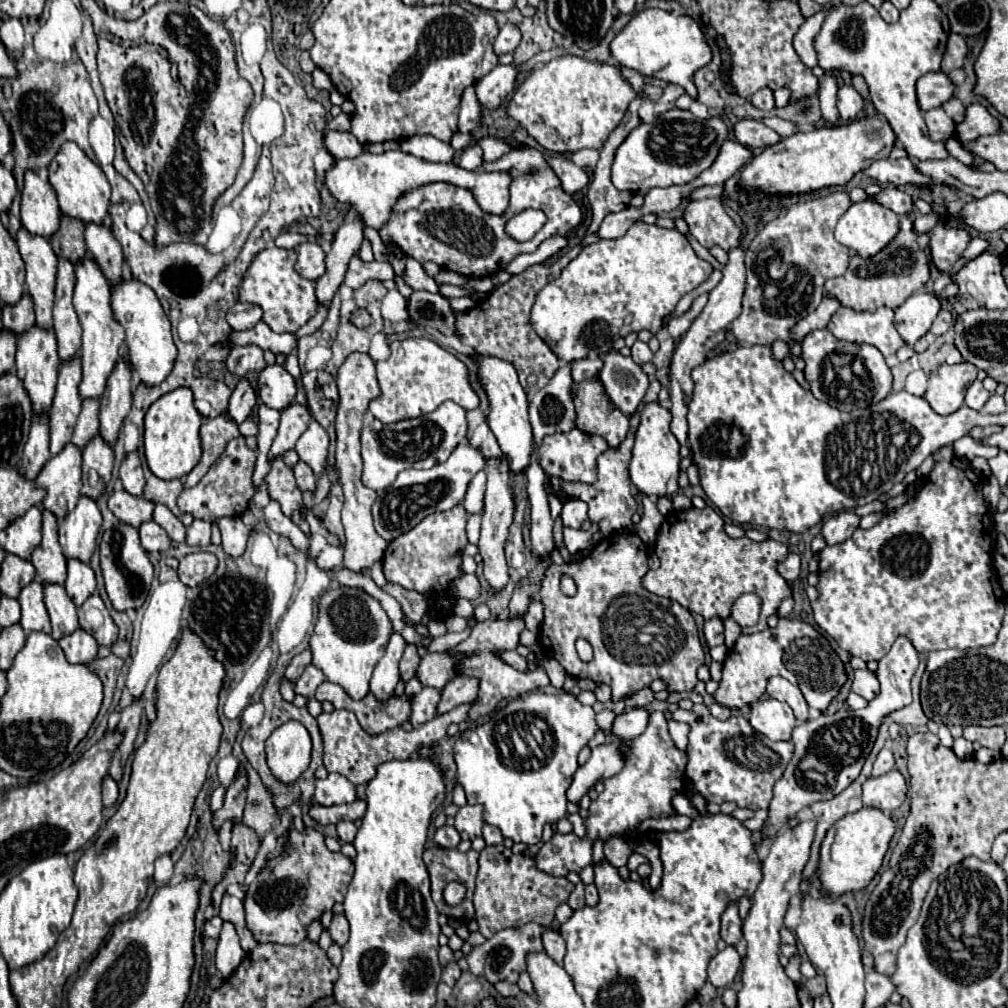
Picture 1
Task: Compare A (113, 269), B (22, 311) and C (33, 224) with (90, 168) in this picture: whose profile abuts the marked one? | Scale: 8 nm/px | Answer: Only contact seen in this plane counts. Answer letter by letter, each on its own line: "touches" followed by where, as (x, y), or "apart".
A: touches (94, 222)
B: apart
C: touches (55, 193)

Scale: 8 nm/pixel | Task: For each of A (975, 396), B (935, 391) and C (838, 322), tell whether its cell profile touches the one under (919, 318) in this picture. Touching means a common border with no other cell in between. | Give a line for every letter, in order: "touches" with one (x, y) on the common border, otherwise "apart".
A: apart
B: apart
C: touches (896, 329)

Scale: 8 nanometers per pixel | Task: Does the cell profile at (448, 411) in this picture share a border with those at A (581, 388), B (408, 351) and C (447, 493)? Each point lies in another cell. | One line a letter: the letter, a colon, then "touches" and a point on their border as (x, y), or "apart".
A: apart
B: touches (423, 414)
C: touches (423, 469)

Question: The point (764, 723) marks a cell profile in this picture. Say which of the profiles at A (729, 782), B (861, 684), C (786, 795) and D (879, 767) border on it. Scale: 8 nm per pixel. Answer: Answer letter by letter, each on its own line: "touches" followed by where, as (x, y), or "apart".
A: touches (764, 734)
B: apart
C: touches (792, 731)
D: apart

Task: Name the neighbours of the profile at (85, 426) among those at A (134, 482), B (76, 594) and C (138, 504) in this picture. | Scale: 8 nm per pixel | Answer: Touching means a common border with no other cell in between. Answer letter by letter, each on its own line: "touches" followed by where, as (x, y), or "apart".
A: apart
B: apart
C: apart

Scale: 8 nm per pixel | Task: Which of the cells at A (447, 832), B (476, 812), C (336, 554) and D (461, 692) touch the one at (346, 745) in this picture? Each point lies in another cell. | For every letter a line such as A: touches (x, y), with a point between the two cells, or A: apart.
A: apart
B: apart
C: apart
D: touches (452, 709)

